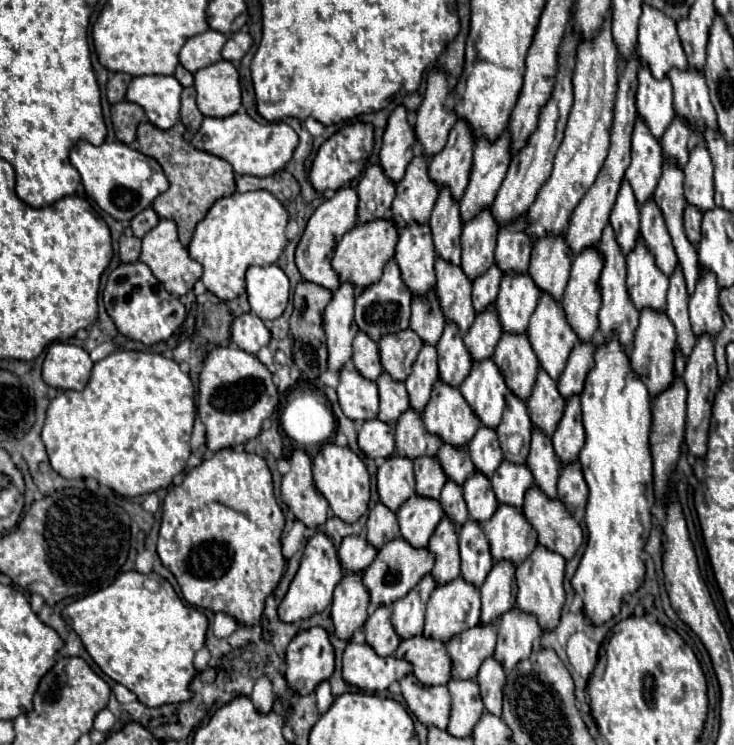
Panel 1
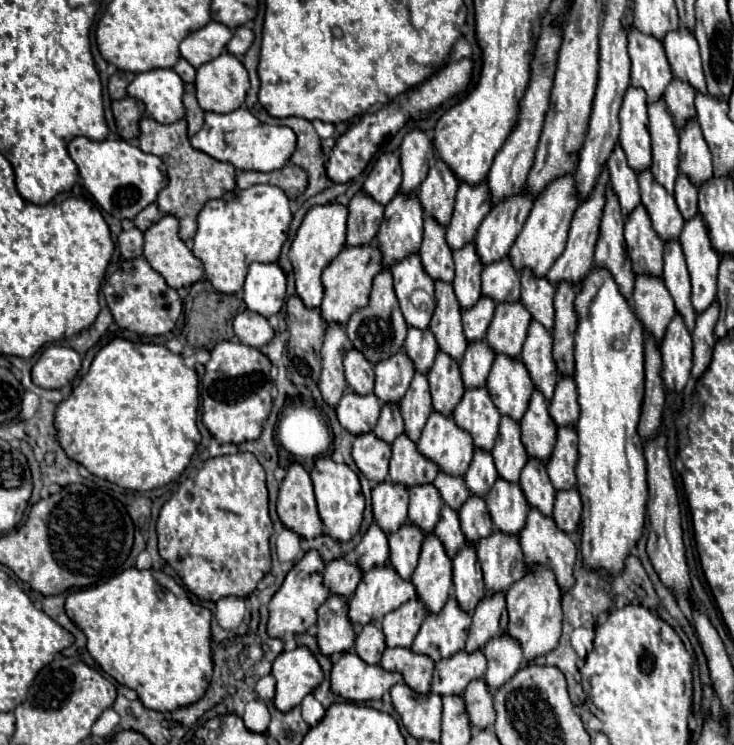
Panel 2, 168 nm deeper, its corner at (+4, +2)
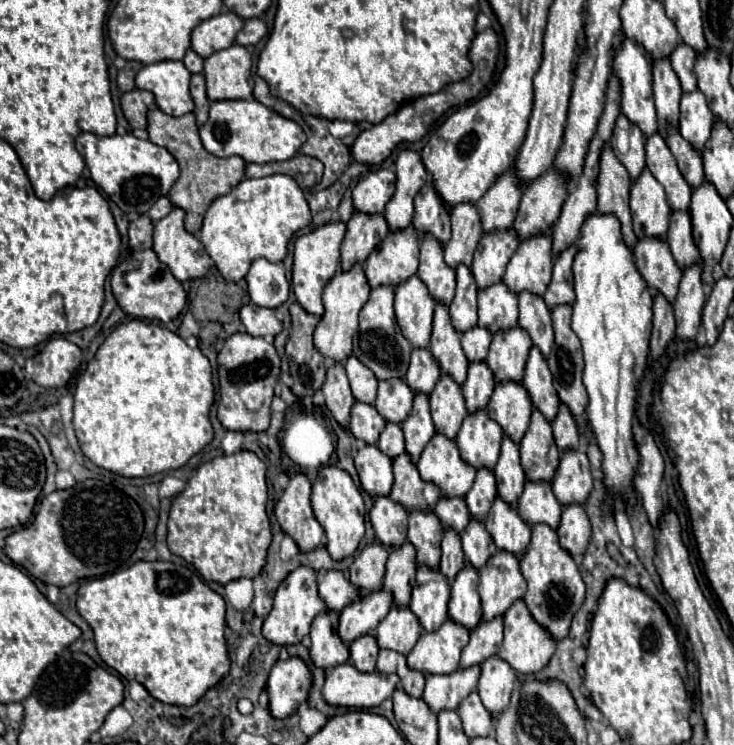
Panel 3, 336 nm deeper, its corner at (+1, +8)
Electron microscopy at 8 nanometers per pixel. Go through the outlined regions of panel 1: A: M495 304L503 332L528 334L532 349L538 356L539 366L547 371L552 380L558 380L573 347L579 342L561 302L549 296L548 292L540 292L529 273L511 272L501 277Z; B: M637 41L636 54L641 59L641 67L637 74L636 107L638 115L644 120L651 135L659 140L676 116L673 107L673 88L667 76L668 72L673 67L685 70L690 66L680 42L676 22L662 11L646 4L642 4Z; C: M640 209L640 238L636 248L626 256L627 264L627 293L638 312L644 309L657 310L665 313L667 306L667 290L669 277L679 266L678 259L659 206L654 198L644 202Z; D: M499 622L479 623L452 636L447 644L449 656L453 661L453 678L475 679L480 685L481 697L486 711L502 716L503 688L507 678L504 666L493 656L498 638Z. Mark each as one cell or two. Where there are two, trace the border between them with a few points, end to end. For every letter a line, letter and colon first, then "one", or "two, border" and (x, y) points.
A: two, border (541, 292), (537, 298), (535, 309), (528, 319), (526, 332)
B: two, border (641, 62), (643, 61), (646, 64), (650, 73), (657, 79), (667, 76)
C: two, border (640, 237), (654, 258), (655, 264), (668, 277)
D: two, border (492, 656), (488, 656), (481, 663), (475, 678)

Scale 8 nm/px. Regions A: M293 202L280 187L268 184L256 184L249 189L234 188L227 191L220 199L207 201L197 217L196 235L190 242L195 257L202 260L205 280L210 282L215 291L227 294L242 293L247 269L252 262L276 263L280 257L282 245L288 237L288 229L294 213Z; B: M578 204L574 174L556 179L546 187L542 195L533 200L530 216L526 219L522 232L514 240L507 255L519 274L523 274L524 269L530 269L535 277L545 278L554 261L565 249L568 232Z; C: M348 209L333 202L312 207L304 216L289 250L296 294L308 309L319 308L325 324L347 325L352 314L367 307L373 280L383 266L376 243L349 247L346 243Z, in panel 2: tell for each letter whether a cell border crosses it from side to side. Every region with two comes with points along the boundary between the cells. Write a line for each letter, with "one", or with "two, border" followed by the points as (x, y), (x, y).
A: one
B: one
C: two, border (346, 246), (321, 271), (320, 280), (323, 293), (319, 308)

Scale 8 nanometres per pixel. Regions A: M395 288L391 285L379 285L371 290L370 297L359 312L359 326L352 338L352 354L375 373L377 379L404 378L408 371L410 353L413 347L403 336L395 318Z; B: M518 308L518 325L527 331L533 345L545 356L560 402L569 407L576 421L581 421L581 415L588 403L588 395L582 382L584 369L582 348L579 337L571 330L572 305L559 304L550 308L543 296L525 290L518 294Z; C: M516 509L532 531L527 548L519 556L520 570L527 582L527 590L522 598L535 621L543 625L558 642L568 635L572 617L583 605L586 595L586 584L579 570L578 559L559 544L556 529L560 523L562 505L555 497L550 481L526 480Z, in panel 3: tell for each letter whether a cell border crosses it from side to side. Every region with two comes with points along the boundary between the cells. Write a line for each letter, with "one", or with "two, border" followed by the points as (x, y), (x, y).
A: one
B: two, border (552, 308), (553, 341), (547, 353), (547, 358)
C: two, border (531, 526), (536, 522), (546, 522), (555, 529)

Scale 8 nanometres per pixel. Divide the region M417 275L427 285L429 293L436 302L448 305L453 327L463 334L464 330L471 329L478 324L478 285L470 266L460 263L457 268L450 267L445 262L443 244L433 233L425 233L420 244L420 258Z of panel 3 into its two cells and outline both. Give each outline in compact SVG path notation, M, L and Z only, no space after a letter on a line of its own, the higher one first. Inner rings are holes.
M433 233L422 236L417 275L437 303L450 305L456 290L456 268L445 262L443 244Z
M460 263L456 268L456 290L449 312L453 327L463 334L478 324L478 285L470 266Z

